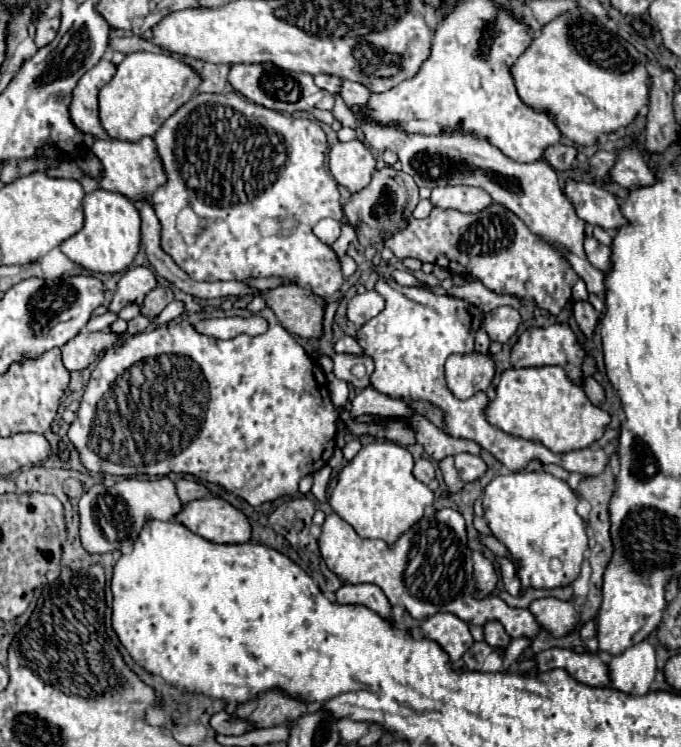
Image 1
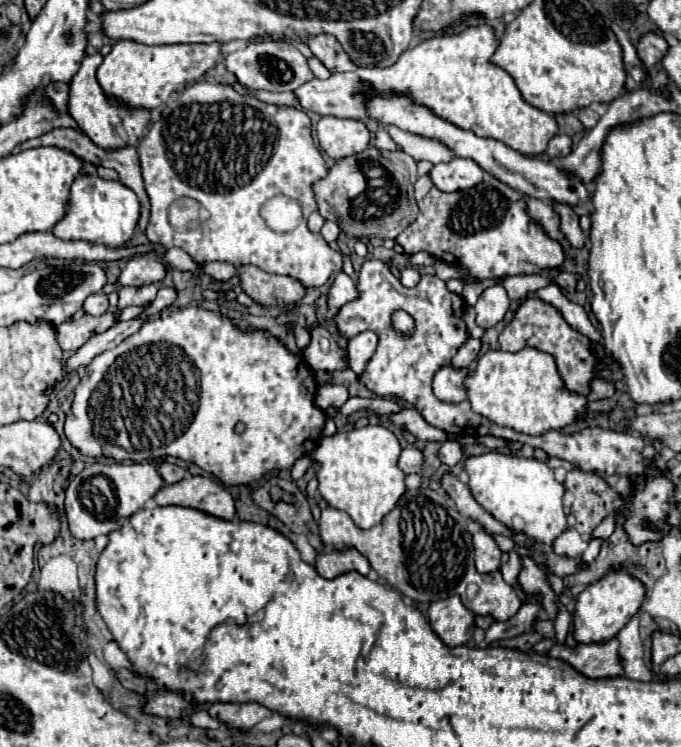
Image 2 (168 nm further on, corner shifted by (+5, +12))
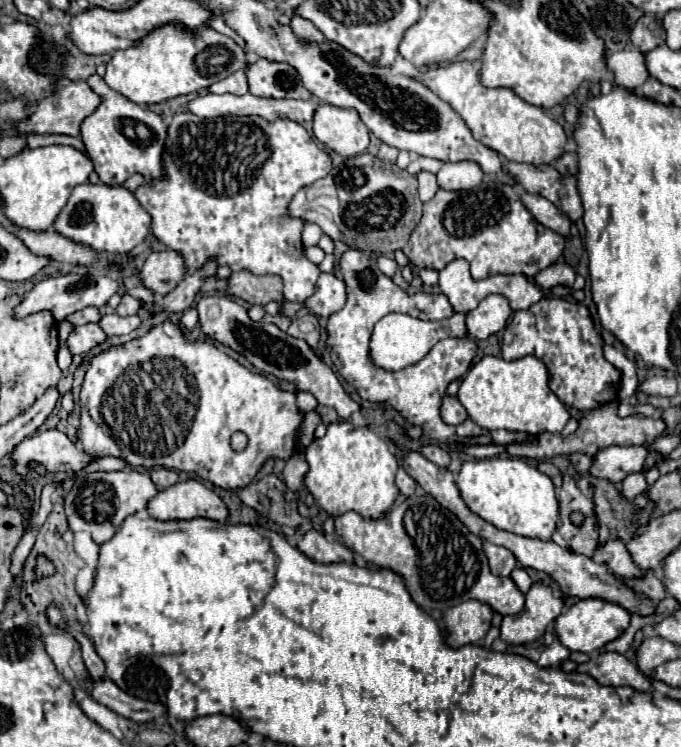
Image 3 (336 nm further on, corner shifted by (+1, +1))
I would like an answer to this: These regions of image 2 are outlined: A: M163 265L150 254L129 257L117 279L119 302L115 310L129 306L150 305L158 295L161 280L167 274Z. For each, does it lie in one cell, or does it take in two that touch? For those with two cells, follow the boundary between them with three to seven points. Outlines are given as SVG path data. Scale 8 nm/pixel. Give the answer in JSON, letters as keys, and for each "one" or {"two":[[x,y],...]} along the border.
{"A":{"two":[[159,285],[155,283],[138,286],[126,285],[118,289]]}}

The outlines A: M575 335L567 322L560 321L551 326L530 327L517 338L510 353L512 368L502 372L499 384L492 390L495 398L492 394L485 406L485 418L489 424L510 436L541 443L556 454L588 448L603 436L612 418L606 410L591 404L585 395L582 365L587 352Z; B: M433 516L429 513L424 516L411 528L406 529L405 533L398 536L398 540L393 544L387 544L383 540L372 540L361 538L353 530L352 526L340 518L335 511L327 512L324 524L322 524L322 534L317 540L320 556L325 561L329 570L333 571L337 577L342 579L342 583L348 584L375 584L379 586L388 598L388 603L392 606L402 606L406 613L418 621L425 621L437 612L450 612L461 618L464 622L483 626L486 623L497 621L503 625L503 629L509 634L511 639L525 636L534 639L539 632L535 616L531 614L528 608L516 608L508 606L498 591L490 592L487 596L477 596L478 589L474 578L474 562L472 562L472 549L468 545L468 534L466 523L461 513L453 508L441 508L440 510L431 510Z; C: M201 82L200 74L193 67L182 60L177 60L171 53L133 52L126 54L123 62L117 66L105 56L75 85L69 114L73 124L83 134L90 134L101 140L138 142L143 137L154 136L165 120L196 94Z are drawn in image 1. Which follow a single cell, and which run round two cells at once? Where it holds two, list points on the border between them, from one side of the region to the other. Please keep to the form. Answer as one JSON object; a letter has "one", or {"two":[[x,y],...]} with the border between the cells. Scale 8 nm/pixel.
{"A":{"two":[[512,367],[556,364],[574,383],[581,385]]},"B":"one","C":{"two":[[116,66],[113,75],[97,94],[100,124],[111,138]]}}

